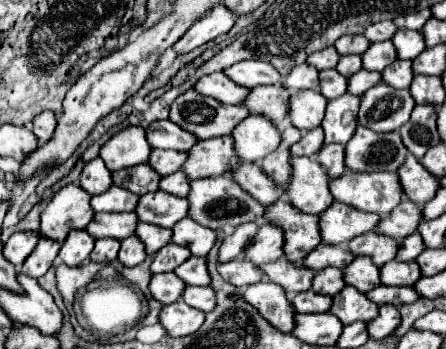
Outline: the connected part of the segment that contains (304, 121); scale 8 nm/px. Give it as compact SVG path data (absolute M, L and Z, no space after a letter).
M292 91L288 99L288 117L300 131L308 131L320 125L324 117L326 99L318 91Z

